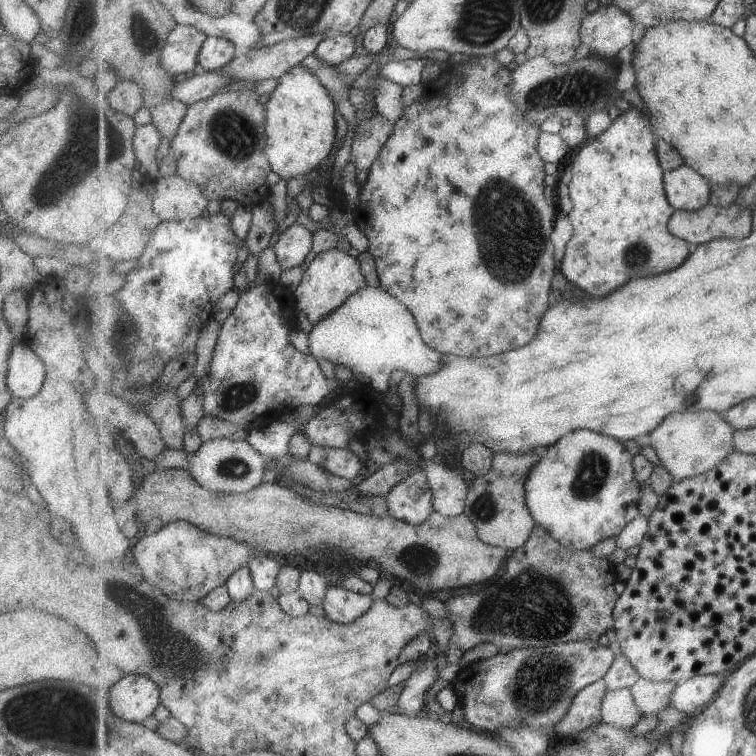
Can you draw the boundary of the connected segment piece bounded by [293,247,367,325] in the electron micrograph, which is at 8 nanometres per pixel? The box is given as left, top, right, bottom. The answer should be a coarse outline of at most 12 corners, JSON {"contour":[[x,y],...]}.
{"contour":[[335,247],[315,256],[293,294],[315,325],[367,280]]}

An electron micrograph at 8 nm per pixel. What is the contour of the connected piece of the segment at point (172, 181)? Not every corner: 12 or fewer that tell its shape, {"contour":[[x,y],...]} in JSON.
{"contour":[[179,173],[156,179],[163,221],[201,218],[199,183]]}

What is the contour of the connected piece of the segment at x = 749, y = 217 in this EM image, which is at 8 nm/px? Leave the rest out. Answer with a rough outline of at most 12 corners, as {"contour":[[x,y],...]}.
{"contour":[[709,204],[676,209],[669,230],[691,246],[741,240],[753,232],[754,210]]}

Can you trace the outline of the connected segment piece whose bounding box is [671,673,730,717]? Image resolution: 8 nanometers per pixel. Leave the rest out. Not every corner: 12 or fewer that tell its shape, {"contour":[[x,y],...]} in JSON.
{"contour":[[730,673],[699,675],[671,694],[693,716],[720,692]]}

